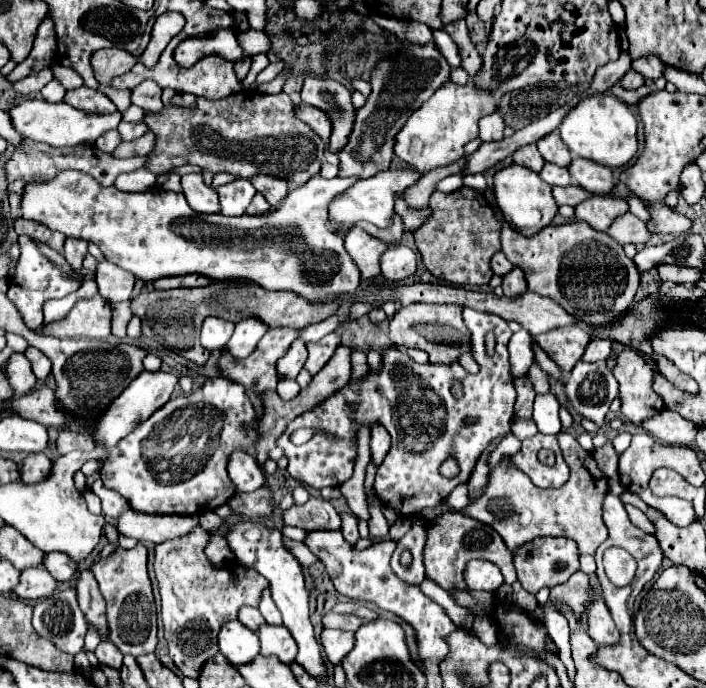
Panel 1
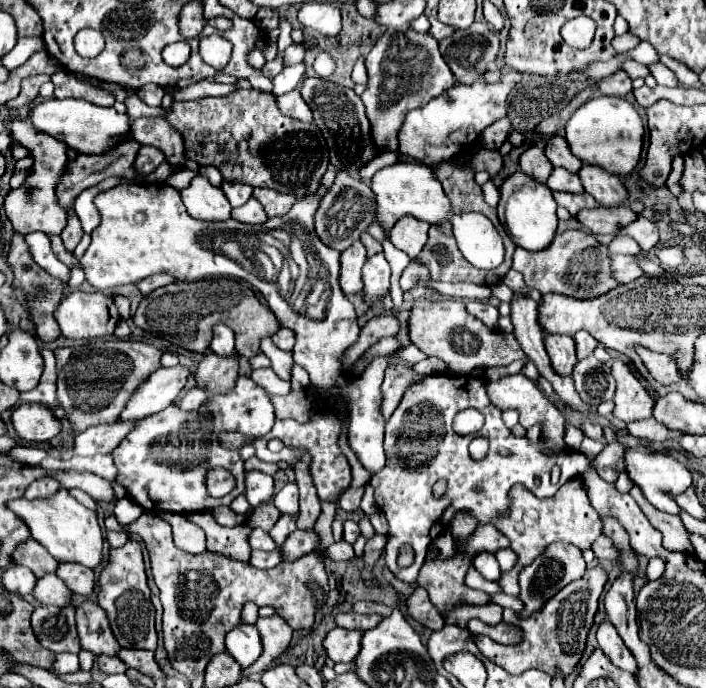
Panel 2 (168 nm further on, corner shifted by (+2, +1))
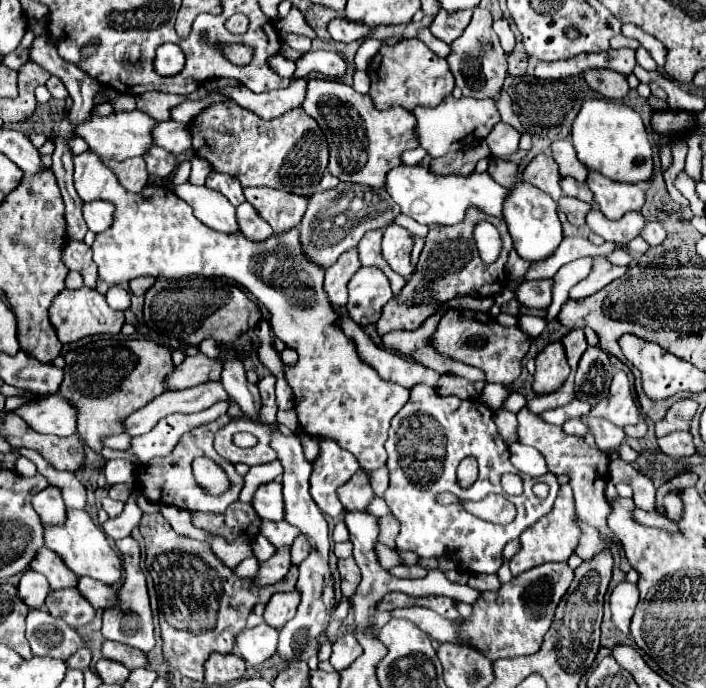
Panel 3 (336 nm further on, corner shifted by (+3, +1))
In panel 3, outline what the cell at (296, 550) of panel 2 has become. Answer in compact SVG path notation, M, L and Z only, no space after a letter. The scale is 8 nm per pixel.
M278 548L278 552L270 558L260 562L260 568L256 572L256 576L252 578L254 586L272 586L278 584L286 578L290 570L290 548Z

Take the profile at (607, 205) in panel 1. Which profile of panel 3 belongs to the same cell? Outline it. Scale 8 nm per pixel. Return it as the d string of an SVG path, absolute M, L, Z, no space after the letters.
M592 206L586 216L586 224L594 234L602 236L606 242L624 246L636 236L640 236L646 222L640 212L628 212L622 220L608 220L596 206Z

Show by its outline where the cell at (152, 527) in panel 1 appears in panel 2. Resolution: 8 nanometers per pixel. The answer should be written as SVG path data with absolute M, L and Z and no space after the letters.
M125 496L125 498L121 498L121 500L115 502L115 516L117 516L117 520L119 520L121 524L129 526L129 524L133 524L135 520L139 520L139 516L141 516L141 506L139 506L139 504L133 504L133 500Z

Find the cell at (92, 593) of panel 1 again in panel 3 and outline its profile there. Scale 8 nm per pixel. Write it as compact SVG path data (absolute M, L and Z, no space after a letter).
M84 646L80 652L76 652L74 656L70 656L68 660L66 660L66 666L68 668L76 668L76 670L86 670L88 666L90 666L90 660L92 660L92 654L90 654L90 648L88 646Z

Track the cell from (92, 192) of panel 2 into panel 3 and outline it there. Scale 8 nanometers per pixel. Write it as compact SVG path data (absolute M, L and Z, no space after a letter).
M108 200L88 202L84 206L84 220L94 234L108 230L114 220L114 204L110 204Z

